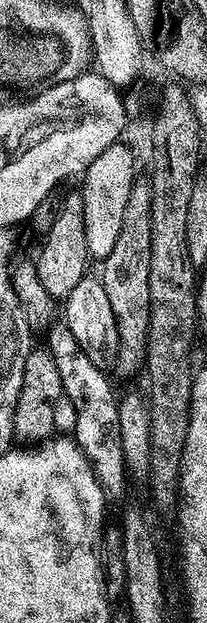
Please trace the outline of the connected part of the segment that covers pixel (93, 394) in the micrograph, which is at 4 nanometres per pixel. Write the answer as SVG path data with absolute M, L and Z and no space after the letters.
M58 321L49 327L44 343L54 357L54 363L57 364L64 395L72 401L76 411L73 440L91 463L105 496L109 500L116 499L125 491L126 479L128 479L127 465L121 447L121 435L118 431L116 391L113 391L106 377L108 375L98 369L84 354L82 347L78 345L72 331L64 321Z

